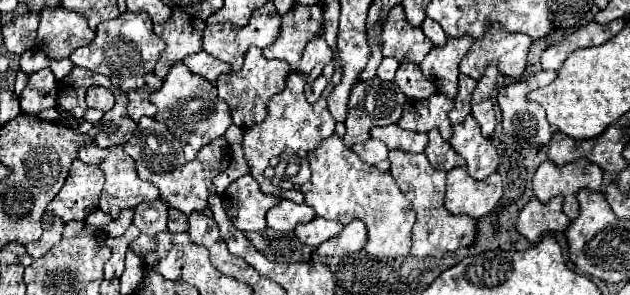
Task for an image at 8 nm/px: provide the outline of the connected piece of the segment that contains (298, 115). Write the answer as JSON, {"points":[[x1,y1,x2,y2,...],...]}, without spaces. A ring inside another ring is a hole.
{"points":[[293,71,287,79,287,87,277,93,275,97,271,97,267,101,267,109,269,109,269,115,267,119,261,123,261,125,255,125,255,127,249,127,245,133,243,133,243,149,245,149,245,159,251,167,251,175,259,181,261,185,261,191,263,193,269,193,269,195,275,195,275,197,281,197,281,199,289,199,289,201,295,201,295,203,303,203,303,195,299,189,291,189,291,191,285,191,281,187,275,187,265,175,263,171,269,167,269,161,273,157,281,157,287,149,305,149,305,151,313,151,323,139,301,139,301,129,297,129,297,123,331,123,331,131,335,129,335,119,331,117,329,109,327,109,327,101,325,99,319,99,317,103,307,103,305,95,303,95,303,87,305,87,305,77,299,75,299,71]]}

